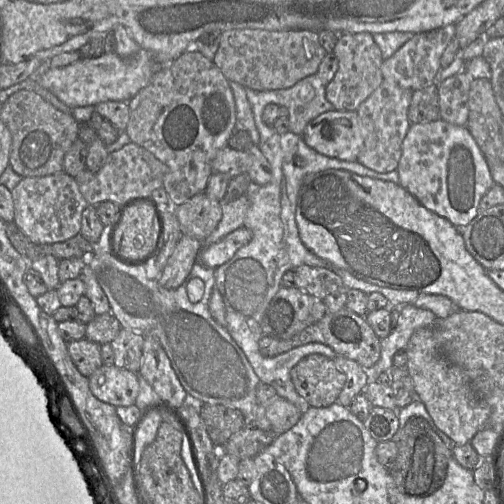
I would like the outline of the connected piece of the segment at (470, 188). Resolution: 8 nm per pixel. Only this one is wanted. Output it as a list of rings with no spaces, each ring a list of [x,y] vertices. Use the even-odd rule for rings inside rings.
[[[444,120],[411,124],[402,144],[398,168],[400,185],[420,204],[446,218],[459,229],[467,226],[479,213],[482,197],[495,184],[488,162],[466,126],[455,126]]]

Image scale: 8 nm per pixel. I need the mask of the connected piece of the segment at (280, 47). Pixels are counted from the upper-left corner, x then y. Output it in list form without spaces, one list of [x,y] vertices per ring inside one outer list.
[[[234,29],[220,34],[220,44],[213,63],[223,75],[245,88],[256,91],[290,88],[300,80],[316,74],[327,52],[315,30],[269,31]]]

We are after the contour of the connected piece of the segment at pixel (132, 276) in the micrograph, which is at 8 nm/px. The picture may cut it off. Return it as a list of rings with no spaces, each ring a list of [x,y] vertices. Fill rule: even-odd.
[[[104,251],[94,252],[86,258],[86,264],[94,271],[108,298],[111,313],[119,320],[121,327],[141,333],[144,337],[147,334],[158,337],[189,400],[237,409],[246,421],[255,419],[259,405],[256,389],[261,381],[242,349],[209,311],[209,300],[216,287],[215,269],[197,260],[181,286],[166,289],[157,279],[147,276],[145,265],[123,265]],[[192,278],[204,282],[204,292],[198,302],[191,302],[188,298],[187,285]]]

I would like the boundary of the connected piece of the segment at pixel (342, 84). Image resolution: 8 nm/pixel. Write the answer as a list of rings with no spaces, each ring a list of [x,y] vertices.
[[[361,32],[356,34],[339,34],[332,52],[339,63],[332,81],[326,86],[326,99],[335,110],[356,111],[359,106],[381,85],[384,78],[381,66],[384,61],[373,34]]]

